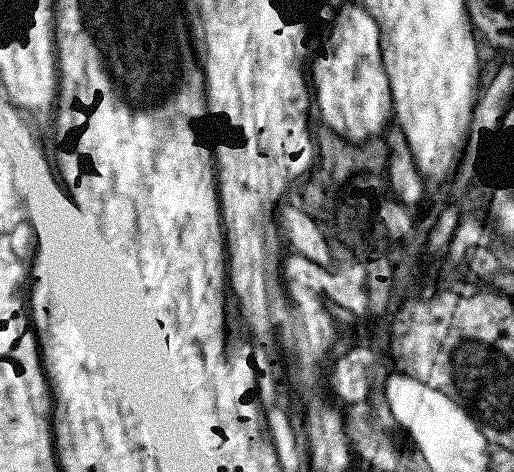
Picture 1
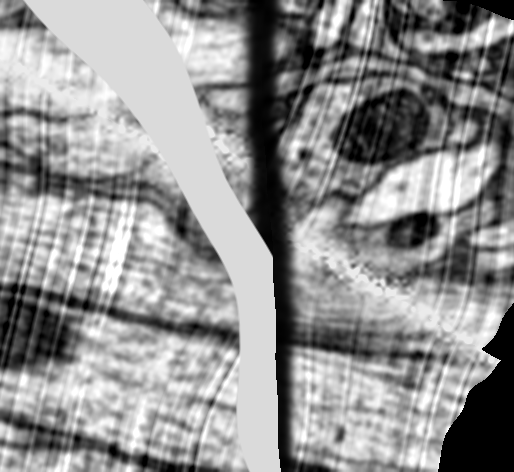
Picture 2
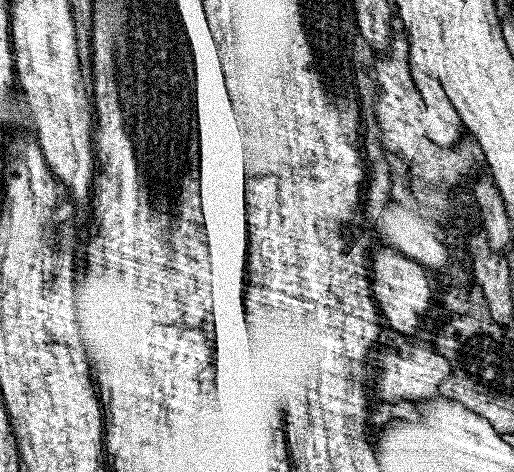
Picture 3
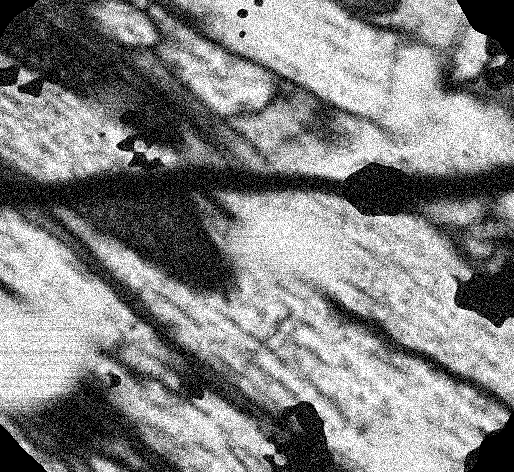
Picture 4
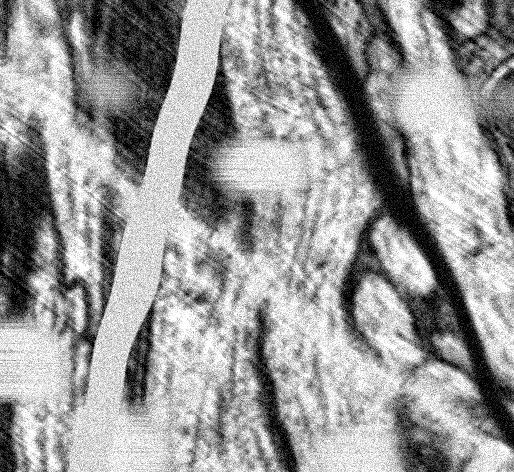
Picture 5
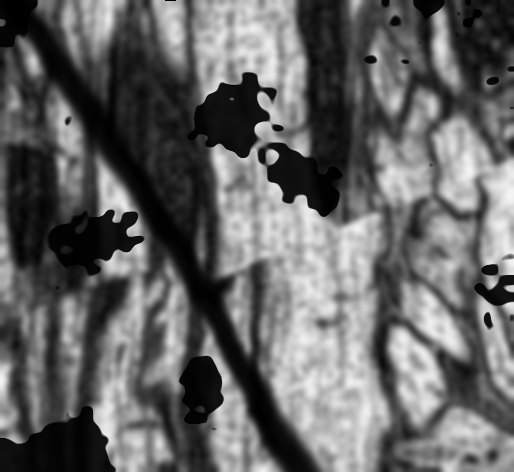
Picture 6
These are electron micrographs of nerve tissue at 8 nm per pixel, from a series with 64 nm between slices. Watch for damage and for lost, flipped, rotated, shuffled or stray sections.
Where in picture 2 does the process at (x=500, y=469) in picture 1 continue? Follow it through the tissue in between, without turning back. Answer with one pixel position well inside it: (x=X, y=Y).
(x=464, y=132)

